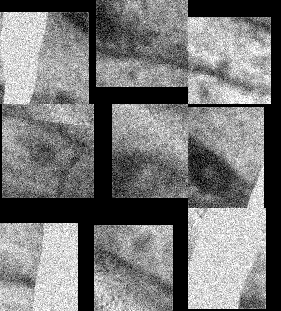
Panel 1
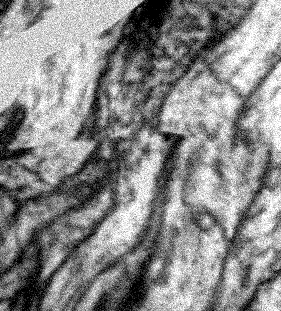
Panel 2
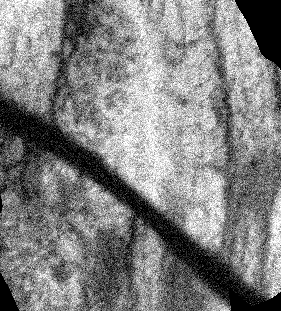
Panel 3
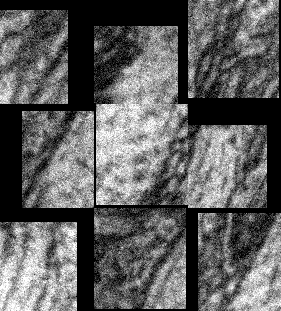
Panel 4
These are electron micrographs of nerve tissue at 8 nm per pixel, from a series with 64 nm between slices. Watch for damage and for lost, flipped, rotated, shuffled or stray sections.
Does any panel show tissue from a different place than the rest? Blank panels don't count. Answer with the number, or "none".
none

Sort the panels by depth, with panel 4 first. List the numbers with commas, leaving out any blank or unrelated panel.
4, 1, 2, 3

